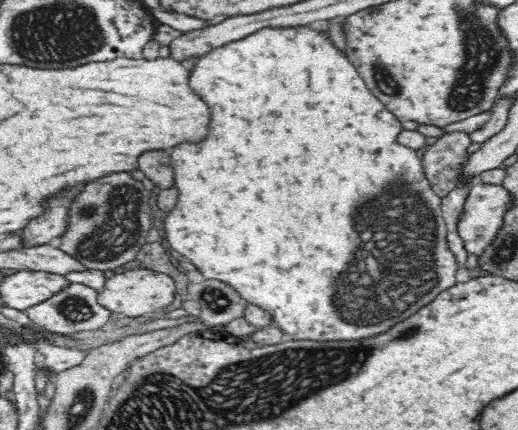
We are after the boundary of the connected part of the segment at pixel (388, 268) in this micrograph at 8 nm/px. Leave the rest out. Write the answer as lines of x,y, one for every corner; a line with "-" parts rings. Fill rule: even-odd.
307,25
266,27
232,45
213,49
197,61
190,75
190,87
210,107
210,133
202,143
186,143
172,149
172,167
176,173
176,189
180,193
180,199
174,209
167,212
164,231
170,247
185,260
190,260
204,279
223,281
240,293
240,298
248,304
258,305
264,311
272,313
271,321
286,336
294,335
294,341
356,341
380,335
420,311
440,293
447,291
448,287
457,285
454,275
459,264
448,248
441,197
436,195
427,180
417,150
397,142
398,134
403,130
401,121
396,116
392,117
392,113
374,97
346,54
338,50
324,32
314,31
-
344,271
346,275
350,273
350,277
340,279

